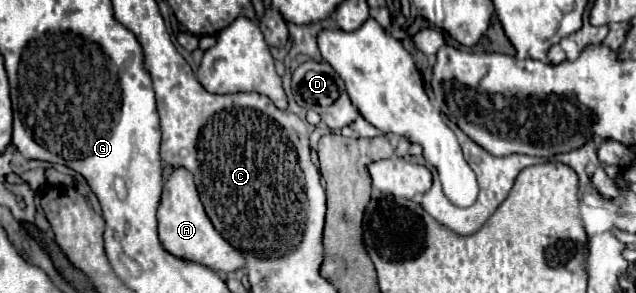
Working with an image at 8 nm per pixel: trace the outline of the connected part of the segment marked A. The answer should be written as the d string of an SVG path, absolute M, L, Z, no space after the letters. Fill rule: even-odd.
M184 167L174 169L170 179L162 187L162 199L158 205L158 237L160 237L162 247L170 255L206 265L212 271L230 273L230 271L242 269L246 263L242 253L232 249L224 241L224 237L220 237L220 233L216 233L214 225L208 221L204 207L200 205L196 187L192 183L192 173L188 173L188 169L184 169Z

